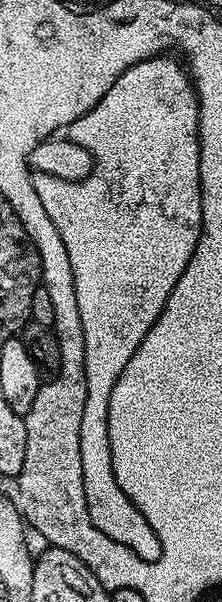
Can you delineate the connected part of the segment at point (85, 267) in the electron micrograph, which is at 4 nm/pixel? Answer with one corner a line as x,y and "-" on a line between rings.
174,57
143,59
139,66
142,71
145,70
145,74
115,80
115,84
107,89
97,104
67,127
67,138
93,157
93,167
85,179
72,182
55,175
32,175
35,192
39,192
39,200
47,216
51,216
51,224
59,228
59,236
65,234
65,230
89,230
89,238
93,238
101,226
105,226
105,230
125,230
125,226
133,226
133,222
129,222
133,214
125,214
129,206
109,202
109,198
105,198
105,190
117,190
117,194
121,194
121,190
125,190
121,182
149,182
149,186
133,186
133,190
149,190
149,194
137,202
137,230
133,230
133,246
117,246
117,242
109,246
109,242
105,242
105,246
69,246
67,250
67,256
71,256
71,272
75,276
75,300
79,304
85,345
87,400
83,400
83,420
79,420
79,460
83,464
83,496
87,516
91,516
91,524
95,524
103,536
111,536
115,544
131,548
135,556
147,562
159,560
159,536
155,536
151,524
143,520
143,512
139,512
139,508
127,500
127,492
123,492
123,488
119,488
119,480
115,480
115,467
111,465
109,409
111,392
115,392
115,380
123,376
127,360
135,356
139,344
143,344
143,336
151,332
155,320
159,320
163,308
169,305
171,292
191,262
201,236
198,100
190,75
171,58

